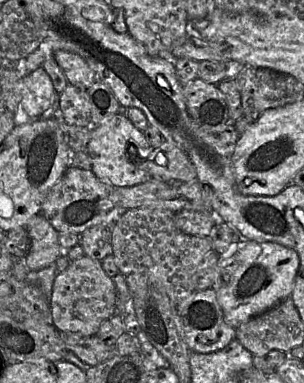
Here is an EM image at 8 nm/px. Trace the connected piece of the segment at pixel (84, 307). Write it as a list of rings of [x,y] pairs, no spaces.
[[[84,255],[70,262],[54,279],[50,300],[52,324],[60,333],[85,337],[95,336],[101,324],[118,312],[118,301],[113,279],[102,269],[101,261]]]

